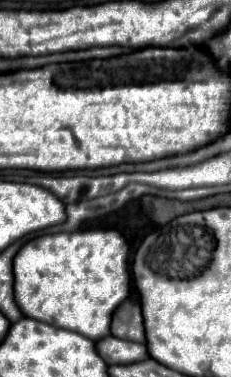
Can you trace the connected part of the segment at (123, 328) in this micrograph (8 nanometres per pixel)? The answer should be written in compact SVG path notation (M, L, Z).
M124 301L116 313L112 315L110 333L118 335L118 339L130 339L136 343L144 343L144 319L140 305L134 301Z

